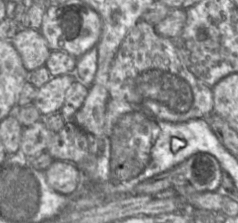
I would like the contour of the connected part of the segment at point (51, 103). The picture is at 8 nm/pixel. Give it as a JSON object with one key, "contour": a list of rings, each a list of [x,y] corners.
{"contour":[[[74,74],[55,76],[51,77],[46,84],[36,90],[33,104],[42,116],[60,112],[65,98],[75,81]]]}

